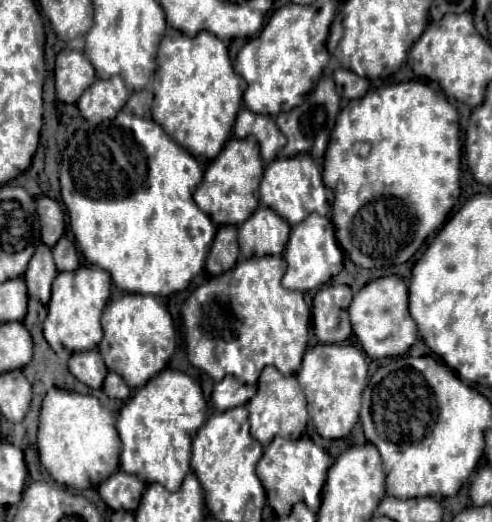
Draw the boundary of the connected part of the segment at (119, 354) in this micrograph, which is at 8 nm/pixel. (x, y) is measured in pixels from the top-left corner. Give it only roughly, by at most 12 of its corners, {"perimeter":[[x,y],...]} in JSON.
{"perimeter":[[128,293],[102,315],[98,351],[132,389],[176,349],[170,313]]}

